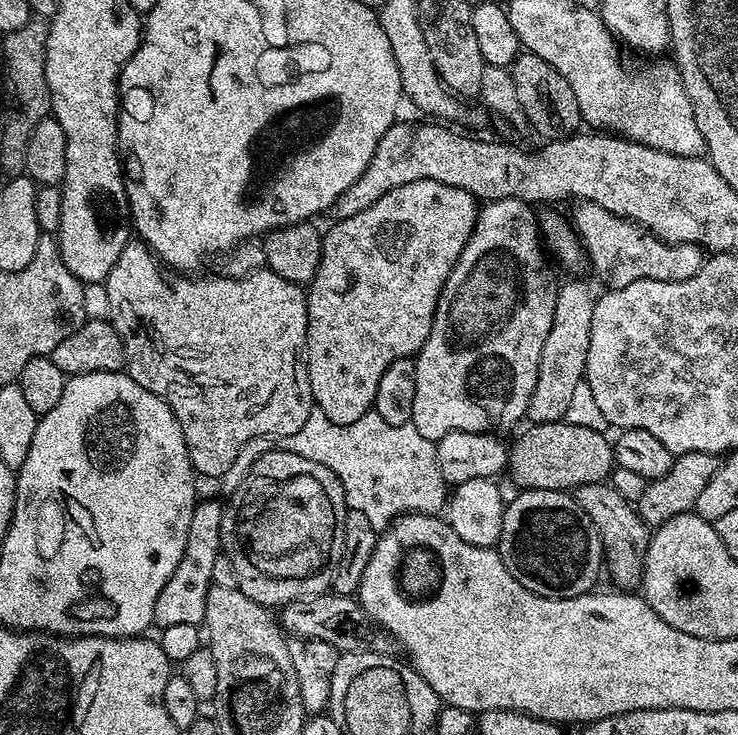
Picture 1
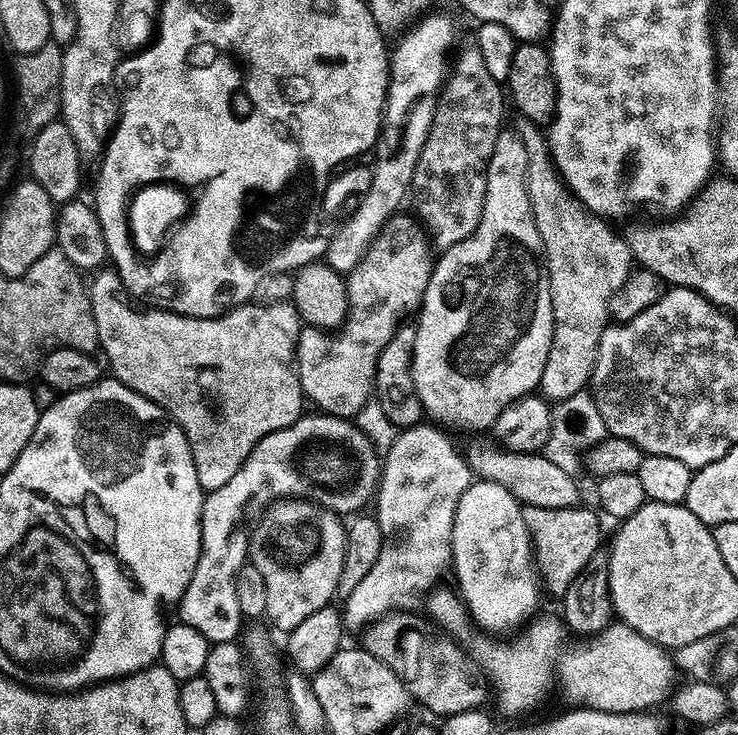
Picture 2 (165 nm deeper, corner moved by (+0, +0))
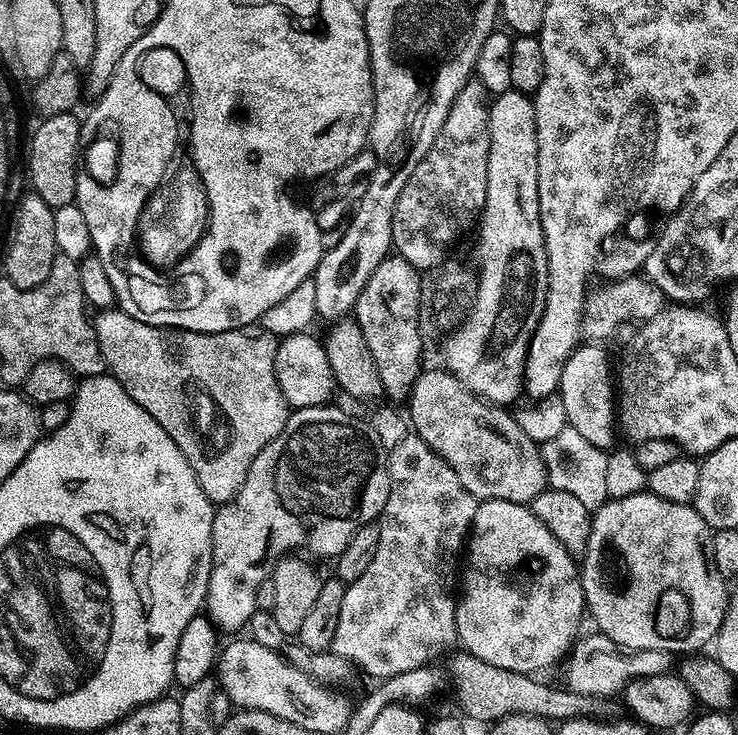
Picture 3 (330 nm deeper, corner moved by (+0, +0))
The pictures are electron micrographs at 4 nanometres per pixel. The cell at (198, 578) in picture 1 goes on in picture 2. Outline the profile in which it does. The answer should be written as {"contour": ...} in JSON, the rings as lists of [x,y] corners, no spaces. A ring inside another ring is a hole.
{"contour":[[[327,414],[308,415],[301,415],[299,420],[282,430],[274,430],[274,434],[266,434],[266,438],[262,438],[258,446],[250,450],[238,474],[234,474],[234,478],[230,478],[226,486],[218,486],[218,490],[209,492],[204,497],[198,566],[194,566],[194,578],[190,578],[190,586],[186,586],[180,599],[178,620],[186,626],[194,626],[194,630],[198,630],[198,634],[202,634],[202,638],[206,638],[209,645],[233,642],[241,635],[242,615],[238,606],[238,594],[235,592],[235,578],[248,560],[248,537],[253,517],[263,513],[269,504],[285,494],[301,500],[314,500],[323,508],[329,508],[337,514],[359,513],[363,509],[360,507],[375,497],[376,486],[380,482],[382,456],[372,445],[370,438],[366,438],[363,430],[351,419]]]}

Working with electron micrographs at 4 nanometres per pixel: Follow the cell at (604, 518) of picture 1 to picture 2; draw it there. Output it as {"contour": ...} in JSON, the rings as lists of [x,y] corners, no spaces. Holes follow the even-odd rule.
{"contour":[[[499,443],[476,444],[466,452],[468,467],[479,479],[496,482],[504,486],[524,506],[546,506],[547,508],[574,508],[581,503],[580,488],[576,476],[554,466],[550,458],[530,452],[510,452]]]}

